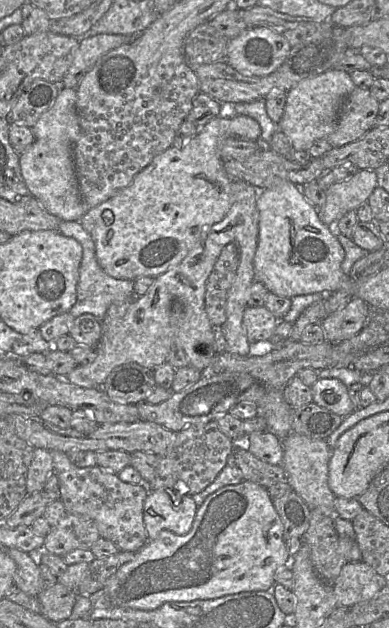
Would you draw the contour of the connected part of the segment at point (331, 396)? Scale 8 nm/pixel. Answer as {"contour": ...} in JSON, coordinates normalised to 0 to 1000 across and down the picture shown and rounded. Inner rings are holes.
{"contour":[[[823,602],[802,615],[805,640],[877,664],[915,653],[900,635],[895,616],[866,602]]]}

